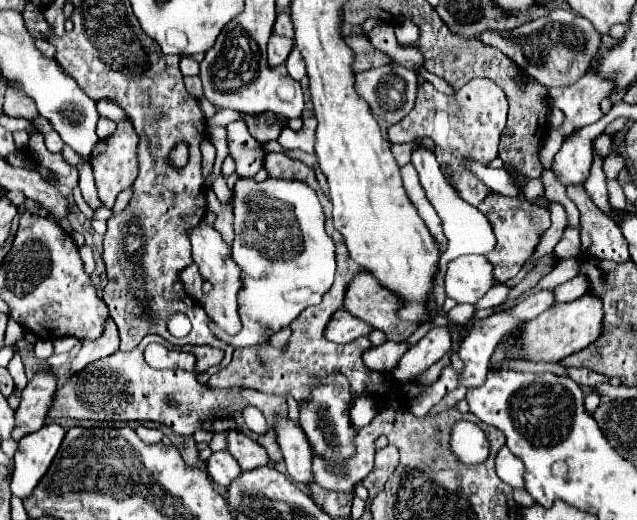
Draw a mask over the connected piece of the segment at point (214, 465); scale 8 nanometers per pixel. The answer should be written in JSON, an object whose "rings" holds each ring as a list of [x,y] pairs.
{"rings":[[[216,451],[208,459],[208,473],[212,475],[212,481],[216,481],[216,485],[228,487],[242,473],[242,469],[228,451]]]}

